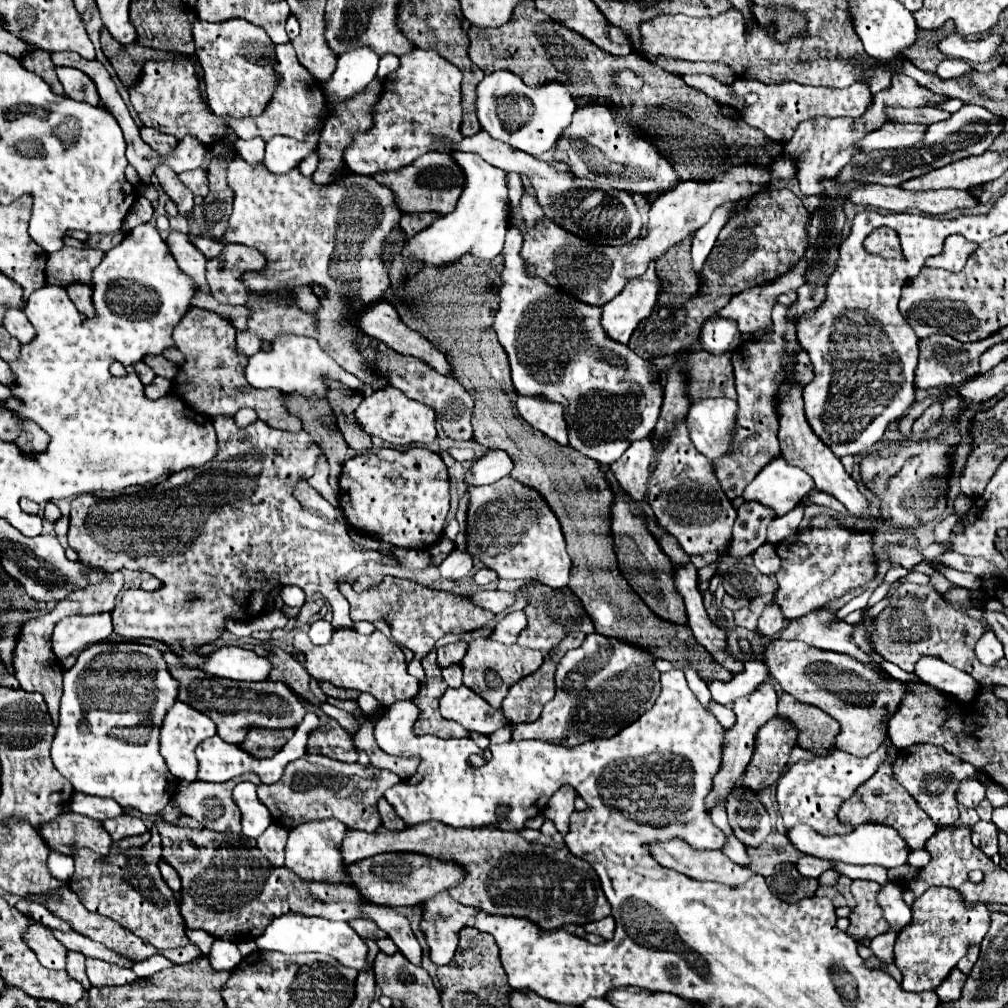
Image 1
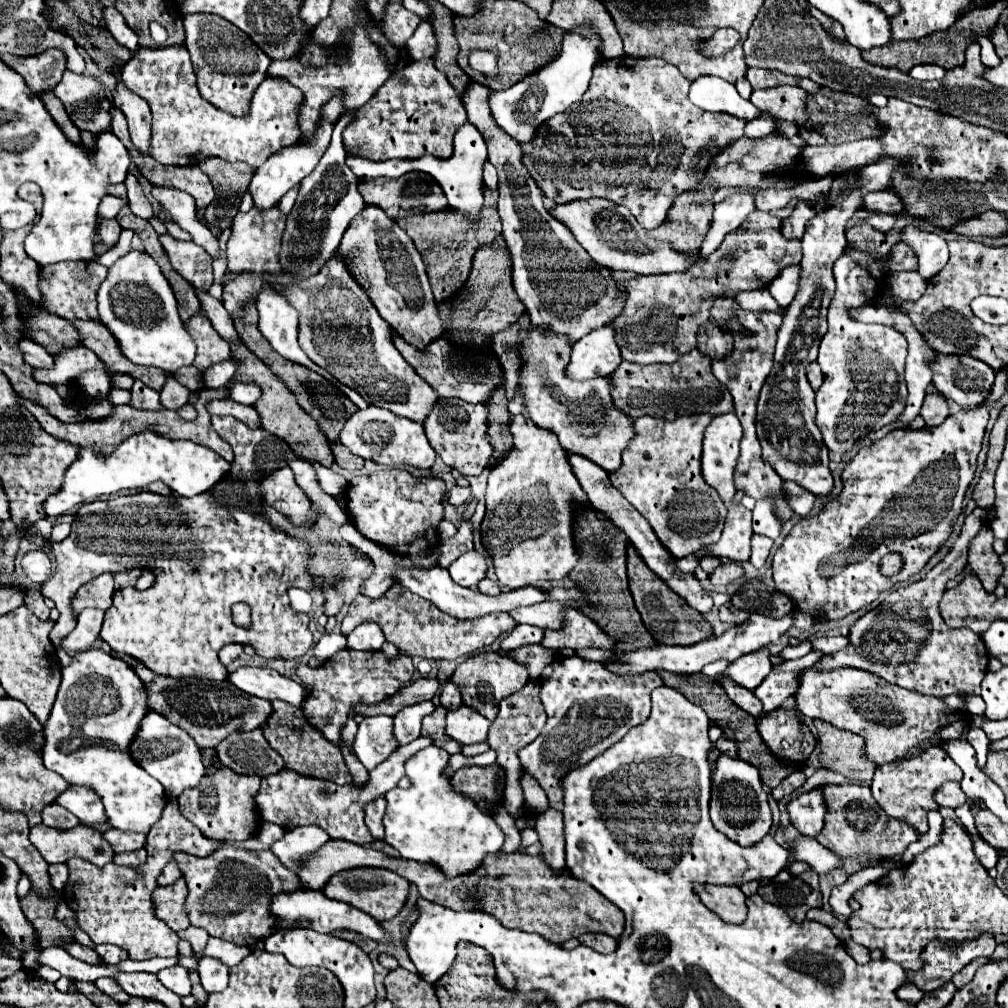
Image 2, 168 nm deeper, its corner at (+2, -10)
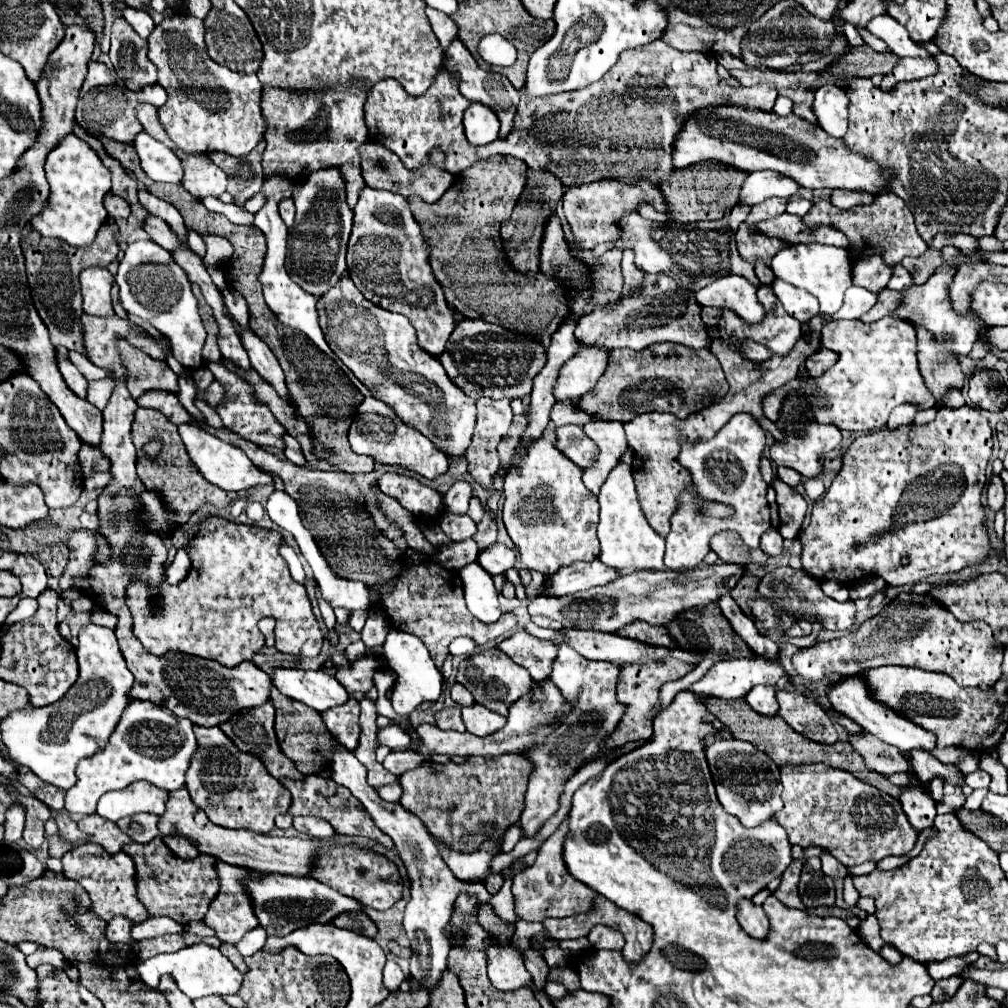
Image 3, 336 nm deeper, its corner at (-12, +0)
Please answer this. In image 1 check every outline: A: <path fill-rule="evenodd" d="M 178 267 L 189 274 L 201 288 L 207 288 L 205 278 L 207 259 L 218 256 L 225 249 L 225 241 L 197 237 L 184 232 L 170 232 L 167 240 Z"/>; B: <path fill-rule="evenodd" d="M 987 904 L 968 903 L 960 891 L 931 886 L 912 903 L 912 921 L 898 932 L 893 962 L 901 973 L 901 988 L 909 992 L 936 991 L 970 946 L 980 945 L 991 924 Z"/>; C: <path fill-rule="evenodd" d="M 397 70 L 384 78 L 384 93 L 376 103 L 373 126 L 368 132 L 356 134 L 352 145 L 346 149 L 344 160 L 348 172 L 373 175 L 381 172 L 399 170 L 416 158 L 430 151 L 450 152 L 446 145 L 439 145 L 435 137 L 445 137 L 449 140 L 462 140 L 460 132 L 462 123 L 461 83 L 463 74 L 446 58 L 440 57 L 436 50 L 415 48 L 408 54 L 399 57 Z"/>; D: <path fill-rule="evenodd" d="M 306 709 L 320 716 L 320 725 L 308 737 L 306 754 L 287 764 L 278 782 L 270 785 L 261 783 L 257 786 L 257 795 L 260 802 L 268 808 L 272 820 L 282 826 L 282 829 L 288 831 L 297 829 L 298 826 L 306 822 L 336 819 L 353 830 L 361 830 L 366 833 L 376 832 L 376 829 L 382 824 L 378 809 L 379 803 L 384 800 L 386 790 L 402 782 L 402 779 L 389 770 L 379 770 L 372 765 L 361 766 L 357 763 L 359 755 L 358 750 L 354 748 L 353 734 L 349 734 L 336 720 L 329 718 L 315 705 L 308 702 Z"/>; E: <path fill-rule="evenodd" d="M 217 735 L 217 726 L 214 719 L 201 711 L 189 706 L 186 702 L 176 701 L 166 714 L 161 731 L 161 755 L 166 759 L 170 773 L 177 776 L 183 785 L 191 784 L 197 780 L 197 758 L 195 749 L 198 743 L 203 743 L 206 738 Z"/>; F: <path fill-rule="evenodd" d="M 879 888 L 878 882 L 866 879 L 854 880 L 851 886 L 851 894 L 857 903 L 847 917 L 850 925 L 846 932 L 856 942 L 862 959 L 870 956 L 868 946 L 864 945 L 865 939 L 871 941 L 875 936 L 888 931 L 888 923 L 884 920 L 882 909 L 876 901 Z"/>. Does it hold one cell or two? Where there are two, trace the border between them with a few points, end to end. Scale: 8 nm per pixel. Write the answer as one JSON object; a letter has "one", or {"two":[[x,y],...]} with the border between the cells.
{"A":{"two":[[189,235],[188,238],[203,253],[206,259]]},"B":"one","C":"one","D":{"two":[[306,753],[320,753],[339,761],[356,763]]},"E":"one","F":"one"}

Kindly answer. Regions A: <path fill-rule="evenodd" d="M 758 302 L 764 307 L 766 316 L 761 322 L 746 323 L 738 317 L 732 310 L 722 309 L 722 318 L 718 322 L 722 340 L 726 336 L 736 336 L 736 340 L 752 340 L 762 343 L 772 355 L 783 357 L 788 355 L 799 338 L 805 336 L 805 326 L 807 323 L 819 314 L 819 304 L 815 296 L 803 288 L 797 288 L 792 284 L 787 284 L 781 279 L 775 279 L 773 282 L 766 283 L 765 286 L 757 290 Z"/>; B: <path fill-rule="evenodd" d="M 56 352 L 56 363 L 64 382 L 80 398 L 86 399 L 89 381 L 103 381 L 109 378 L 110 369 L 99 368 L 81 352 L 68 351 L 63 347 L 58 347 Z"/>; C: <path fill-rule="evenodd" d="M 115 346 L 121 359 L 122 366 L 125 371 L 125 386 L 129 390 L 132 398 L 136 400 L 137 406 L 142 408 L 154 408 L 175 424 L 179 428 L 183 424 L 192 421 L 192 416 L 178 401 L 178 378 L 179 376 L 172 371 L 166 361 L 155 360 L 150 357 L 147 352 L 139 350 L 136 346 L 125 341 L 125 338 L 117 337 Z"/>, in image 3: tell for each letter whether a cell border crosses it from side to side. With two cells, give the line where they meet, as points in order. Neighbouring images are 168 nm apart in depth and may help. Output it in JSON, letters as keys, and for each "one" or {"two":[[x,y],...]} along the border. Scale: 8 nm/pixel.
{"A":{"two":[[770,283],[773,293],[783,308],[804,326]]},"B":{"two":[[69,351],[67,356],[71,362],[89,380]]},"C":{"two":[[176,394],[168,390],[147,389],[135,399]]}}

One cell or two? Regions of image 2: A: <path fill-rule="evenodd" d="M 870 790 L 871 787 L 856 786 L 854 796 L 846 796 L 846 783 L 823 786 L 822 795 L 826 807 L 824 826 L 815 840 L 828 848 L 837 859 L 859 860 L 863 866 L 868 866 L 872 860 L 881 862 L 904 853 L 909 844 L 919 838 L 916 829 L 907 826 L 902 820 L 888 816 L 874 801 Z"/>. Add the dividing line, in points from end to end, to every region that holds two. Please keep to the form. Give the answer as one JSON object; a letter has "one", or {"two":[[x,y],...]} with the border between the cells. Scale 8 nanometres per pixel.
{"A":"one"}

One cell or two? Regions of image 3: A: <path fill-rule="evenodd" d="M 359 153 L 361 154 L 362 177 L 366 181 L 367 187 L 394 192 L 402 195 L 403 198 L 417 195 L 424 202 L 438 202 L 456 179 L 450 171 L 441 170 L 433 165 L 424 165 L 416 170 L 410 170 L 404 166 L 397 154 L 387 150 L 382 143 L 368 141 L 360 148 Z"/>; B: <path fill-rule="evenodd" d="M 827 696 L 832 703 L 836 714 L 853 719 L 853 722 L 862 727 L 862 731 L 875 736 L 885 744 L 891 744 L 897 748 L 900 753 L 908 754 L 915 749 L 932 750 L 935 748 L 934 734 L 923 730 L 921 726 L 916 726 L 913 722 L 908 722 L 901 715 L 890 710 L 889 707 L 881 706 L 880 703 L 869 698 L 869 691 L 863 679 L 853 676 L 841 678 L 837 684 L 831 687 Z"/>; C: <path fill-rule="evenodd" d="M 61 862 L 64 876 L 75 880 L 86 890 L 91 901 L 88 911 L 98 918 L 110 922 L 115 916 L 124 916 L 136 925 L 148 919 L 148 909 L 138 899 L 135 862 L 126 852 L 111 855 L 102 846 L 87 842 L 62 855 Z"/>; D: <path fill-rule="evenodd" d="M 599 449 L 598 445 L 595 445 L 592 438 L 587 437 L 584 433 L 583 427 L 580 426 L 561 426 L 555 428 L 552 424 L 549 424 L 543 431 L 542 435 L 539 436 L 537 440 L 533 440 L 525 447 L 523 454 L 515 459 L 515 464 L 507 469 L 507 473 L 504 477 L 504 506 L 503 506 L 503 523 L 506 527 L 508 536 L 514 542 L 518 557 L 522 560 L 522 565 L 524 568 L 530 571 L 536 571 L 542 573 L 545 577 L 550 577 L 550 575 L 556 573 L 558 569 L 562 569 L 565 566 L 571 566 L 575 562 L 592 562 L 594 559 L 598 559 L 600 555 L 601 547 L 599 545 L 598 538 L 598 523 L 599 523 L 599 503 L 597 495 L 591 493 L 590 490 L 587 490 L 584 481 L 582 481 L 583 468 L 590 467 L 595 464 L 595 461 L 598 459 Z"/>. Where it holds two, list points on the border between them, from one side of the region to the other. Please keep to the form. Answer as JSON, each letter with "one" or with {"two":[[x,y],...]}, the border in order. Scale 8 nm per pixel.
{"A":"one","B":"one","C":"one","D":{"two":[[555,428],[554,444],[582,469]]}}

